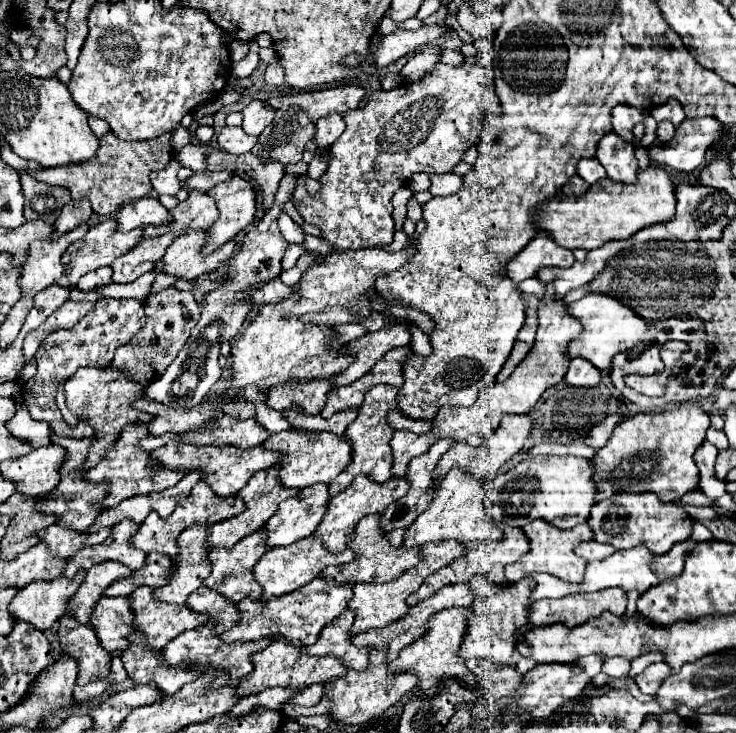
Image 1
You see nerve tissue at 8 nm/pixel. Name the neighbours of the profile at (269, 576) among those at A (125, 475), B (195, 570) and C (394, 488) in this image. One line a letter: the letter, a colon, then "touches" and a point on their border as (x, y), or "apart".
A: apart
B: apart
C: touches (325, 548)

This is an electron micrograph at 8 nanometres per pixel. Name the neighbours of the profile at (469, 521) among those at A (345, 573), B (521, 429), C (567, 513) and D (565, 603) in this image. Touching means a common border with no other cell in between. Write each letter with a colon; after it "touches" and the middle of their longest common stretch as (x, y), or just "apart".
A: touches (409, 548)
B: touches (462, 471)
C: touches (486, 493)
D: apart

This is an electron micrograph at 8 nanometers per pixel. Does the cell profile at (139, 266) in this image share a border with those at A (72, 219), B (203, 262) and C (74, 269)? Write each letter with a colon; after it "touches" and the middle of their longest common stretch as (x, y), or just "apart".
A: apart
B: touches (169, 244)
C: touches (126, 253)

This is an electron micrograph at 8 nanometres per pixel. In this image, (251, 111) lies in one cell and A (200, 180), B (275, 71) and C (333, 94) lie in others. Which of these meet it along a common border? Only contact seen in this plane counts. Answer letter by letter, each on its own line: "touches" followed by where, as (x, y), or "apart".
A: apart
B: apart
C: touches (267, 106)

